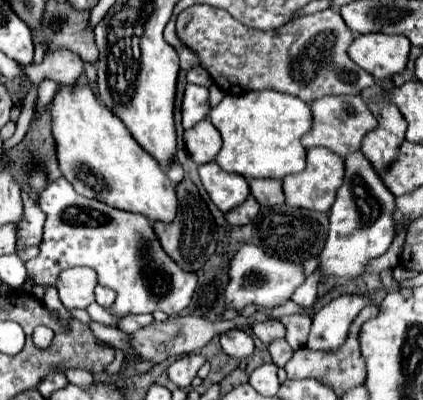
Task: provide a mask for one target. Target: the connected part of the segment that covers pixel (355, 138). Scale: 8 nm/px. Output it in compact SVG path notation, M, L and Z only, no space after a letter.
M329 95L321 97L311 103L311 113L313 113L313 127L309 133L301 137L303 147L327 147L333 153L345 157L351 151L355 151L361 145L361 139L367 131L375 129L377 121L363 103L359 95Z

